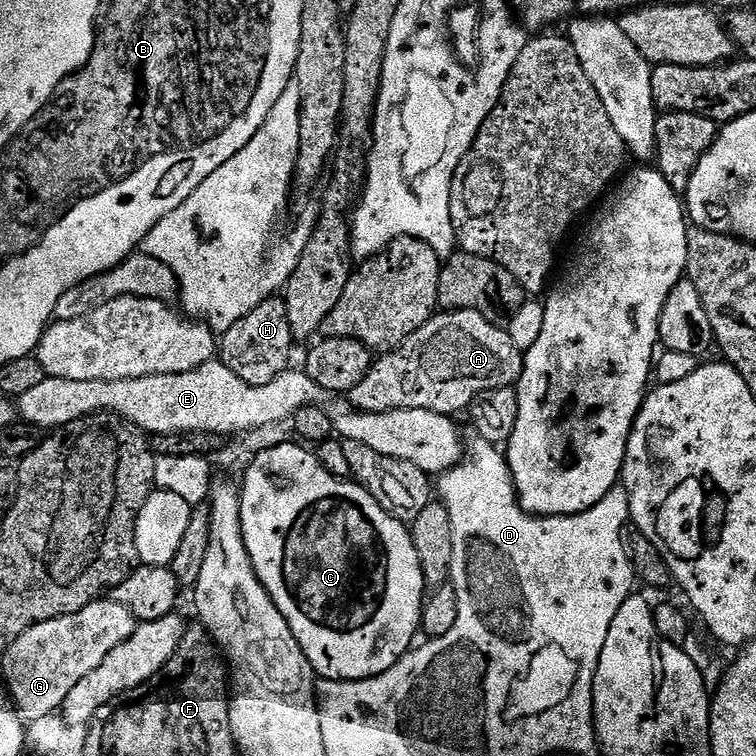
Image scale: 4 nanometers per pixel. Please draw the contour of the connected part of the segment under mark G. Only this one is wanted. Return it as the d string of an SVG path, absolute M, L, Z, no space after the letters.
M97 598L74 614L32 625L2 656L3 683L16 711L29 722L63 709L70 690L74 690L90 670L102 666L106 654L129 640L137 627L132 611L115 598Z

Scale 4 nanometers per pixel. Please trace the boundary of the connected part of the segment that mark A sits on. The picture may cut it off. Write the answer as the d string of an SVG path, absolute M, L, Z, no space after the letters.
M474 310L441 311L433 315L406 342L393 352L385 352L347 393L346 400L357 412L389 412L395 408L430 410L443 416L455 417L456 412L471 409L474 398L491 388L511 388L520 383L524 369L524 353L514 346L507 327L497 326Z

